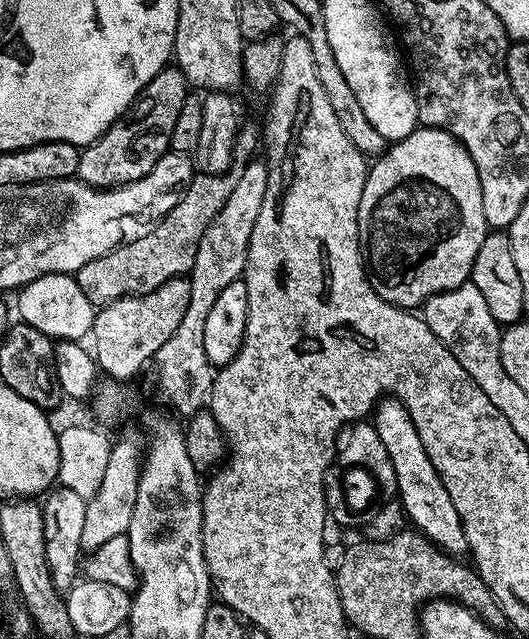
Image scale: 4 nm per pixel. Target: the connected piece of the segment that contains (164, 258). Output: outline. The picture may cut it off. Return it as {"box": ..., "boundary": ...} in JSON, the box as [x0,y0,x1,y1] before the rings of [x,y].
{"box":[74,166,242,306],"boundary":[[[233,166],[221,174],[199,172],[191,177],[191,187],[187,193],[165,214],[158,224],[147,229],[141,236],[136,236],[119,247],[107,252],[93,262],[85,262],[79,272],[74,273],[75,284],[81,286],[81,294],[92,306],[102,306],[120,300],[126,296],[140,296],[165,286],[178,276],[187,276],[197,258],[197,246],[205,230],[217,218],[221,206],[225,206],[237,178],[241,178],[242,167]]]}

